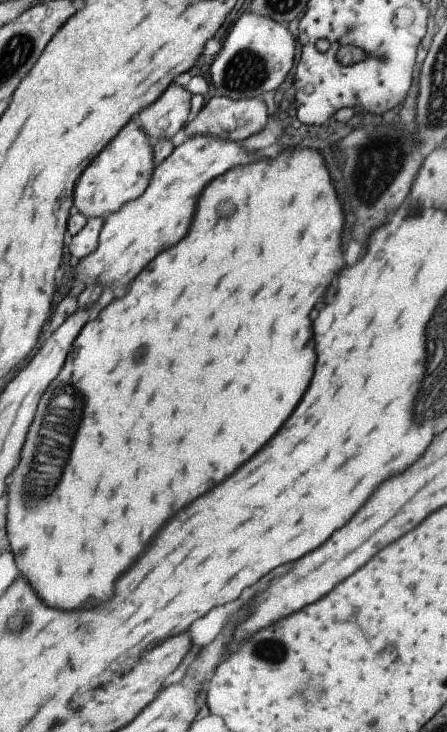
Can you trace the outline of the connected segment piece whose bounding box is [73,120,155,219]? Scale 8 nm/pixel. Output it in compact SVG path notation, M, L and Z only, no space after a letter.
M129 120L119 134L97 154L97 158L81 172L73 190L73 206L85 217L102 219L116 211L124 202L143 194L154 170L151 138L144 130Z

